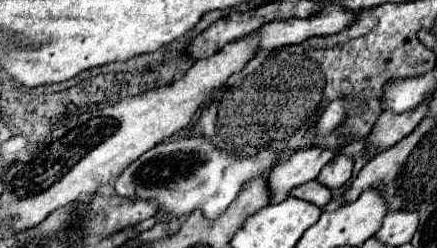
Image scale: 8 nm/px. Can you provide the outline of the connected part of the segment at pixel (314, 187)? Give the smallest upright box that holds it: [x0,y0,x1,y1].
[290,179,332,207]

